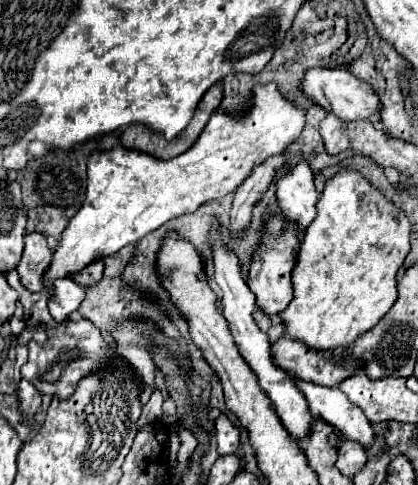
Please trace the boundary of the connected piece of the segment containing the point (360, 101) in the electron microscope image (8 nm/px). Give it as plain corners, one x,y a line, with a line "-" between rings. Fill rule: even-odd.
310,68
302,78
302,92
326,112
336,114
340,120
364,120
380,112
378,94
346,68

